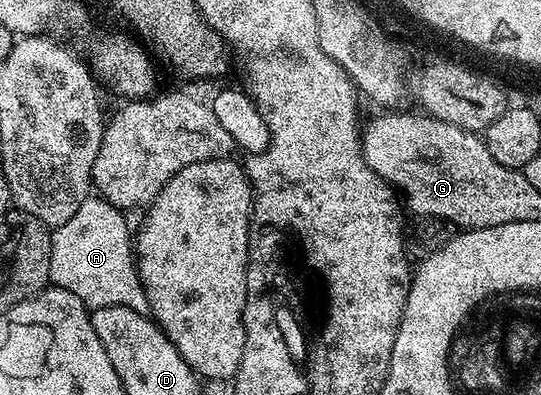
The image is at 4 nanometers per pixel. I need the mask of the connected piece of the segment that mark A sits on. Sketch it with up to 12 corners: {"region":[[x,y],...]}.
{"region":[[86,198],[48,245],[51,283],[85,308],[148,299],[125,213]]}

